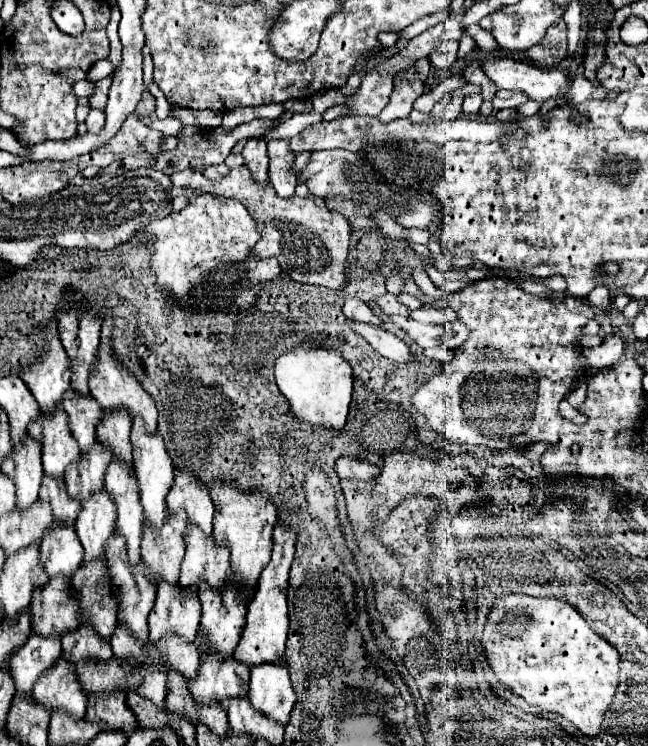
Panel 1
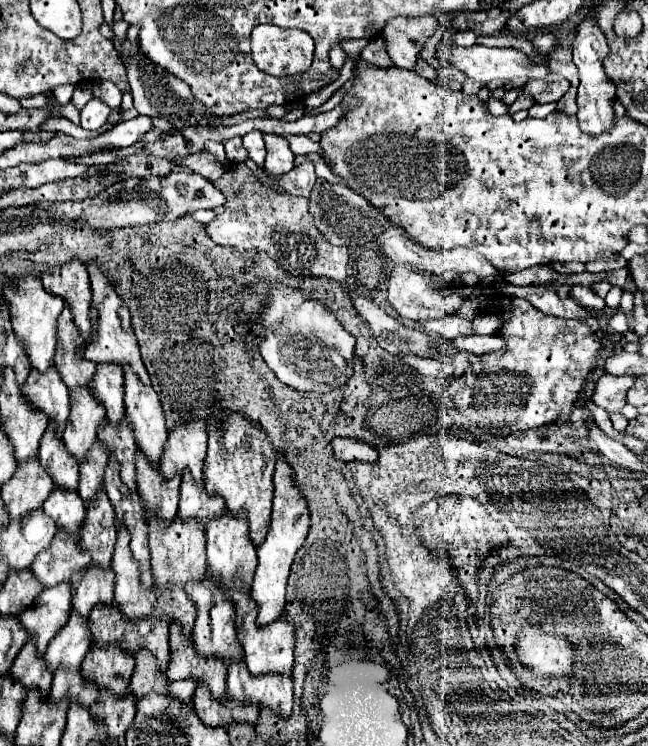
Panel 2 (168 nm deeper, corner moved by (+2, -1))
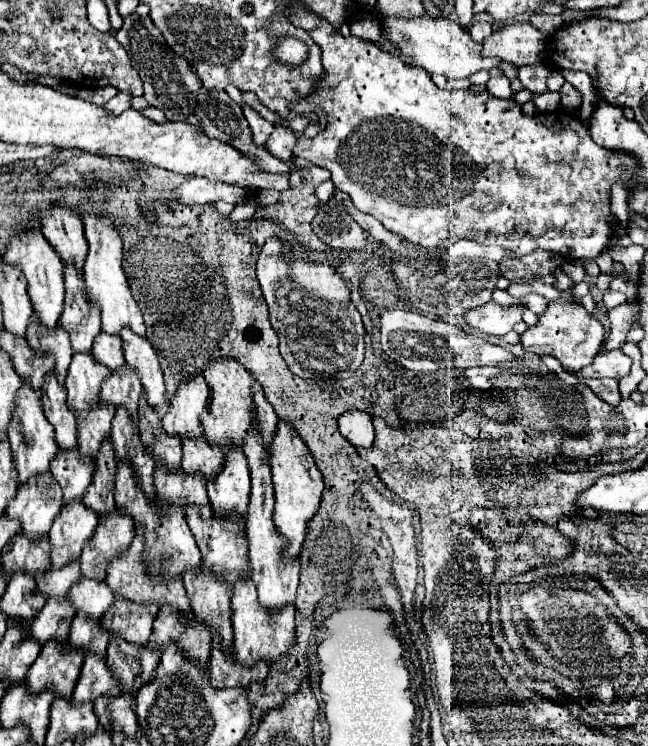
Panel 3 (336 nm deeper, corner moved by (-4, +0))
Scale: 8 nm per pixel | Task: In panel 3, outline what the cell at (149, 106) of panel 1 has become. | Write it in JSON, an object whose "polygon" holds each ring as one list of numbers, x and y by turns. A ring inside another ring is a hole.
{"polygon":[[131,14,129,18,123,20,123,26,115,38,127,50,133,68,137,70,137,74,143,80,145,100,149,102,149,106,163,110,167,120,181,120,181,122,195,124,195,126,203,128,203,132,209,138,217,138,225,144,231,144,235,150,239,150,243,156,251,158,251,162,255,162,259,168,267,170,269,174,291,174,291,168,295,168,295,166,289,162,279,162,277,158,267,154,265,148,259,148,253,144,251,130,243,116,241,106,235,104,227,96,227,92,215,90,215,96,211,90,207,92,203,88,201,80,193,74,191,66,165,44,161,32,155,28,151,18,139,18,137,14]]}

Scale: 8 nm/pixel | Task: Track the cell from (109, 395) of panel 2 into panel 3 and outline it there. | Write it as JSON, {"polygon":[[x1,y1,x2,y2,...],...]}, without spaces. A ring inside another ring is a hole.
{"polygon":[[99,334,95,338,91,354,95,356,95,360,99,364,107,366,111,372,115,372,121,366,125,366,125,358,123,358,123,350,121,350,121,338]]}

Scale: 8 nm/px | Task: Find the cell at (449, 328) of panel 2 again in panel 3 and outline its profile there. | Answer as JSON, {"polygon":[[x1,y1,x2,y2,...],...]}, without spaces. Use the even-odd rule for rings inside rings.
{"polygon":[[515,300,513,306,501,306,497,302,487,302,475,310,465,312,465,324,491,336,503,336,513,330,513,326,521,320,521,302]]}

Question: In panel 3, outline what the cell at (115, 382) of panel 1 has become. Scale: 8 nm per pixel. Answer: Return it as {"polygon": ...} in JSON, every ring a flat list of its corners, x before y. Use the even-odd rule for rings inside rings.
{"polygon":[[85,214,83,226,85,226,85,238,89,242,89,254,87,254,87,260,83,266,85,290,87,290,89,302,99,306,99,310,101,310,101,332,119,336,125,328,129,328,131,332,145,338,145,324,143,324,141,310,137,308,137,304,131,296,127,278,121,268,121,262,123,262,121,238,115,232,113,222,109,218,95,218,95,216]]}

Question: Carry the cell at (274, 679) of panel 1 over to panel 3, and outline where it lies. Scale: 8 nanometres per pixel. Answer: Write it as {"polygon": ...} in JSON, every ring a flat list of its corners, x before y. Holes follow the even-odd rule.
{"polygon":[[251,430,243,442,243,450,249,462,251,470,251,502,249,502,249,516,247,516,247,528,245,536,249,542,249,562,251,562,251,578,257,586,259,594,259,604,267,610,275,610,281,606,291,606,295,604,295,594,299,586,299,560,281,564,281,550,285,546,283,538,275,534,275,524,273,524,273,482,271,482,271,468,265,462,265,452,263,452,263,442,259,440,259,434]]}

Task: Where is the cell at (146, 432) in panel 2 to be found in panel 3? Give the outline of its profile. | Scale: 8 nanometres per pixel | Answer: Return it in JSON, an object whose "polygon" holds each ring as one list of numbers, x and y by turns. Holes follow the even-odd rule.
{"polygon":[[123,330,123,354,129,366,133,366,135,374,141,380,141,386,147,396,147,404,159,412,165,410,167,398,165,398,165,382,163,372,159,368,157,356,153,346,147,342,147,338,135,336,131,330]]}

